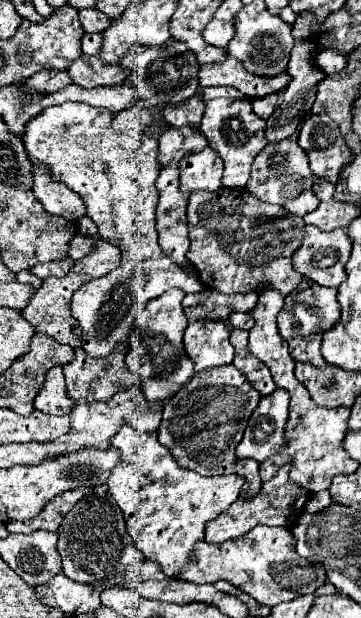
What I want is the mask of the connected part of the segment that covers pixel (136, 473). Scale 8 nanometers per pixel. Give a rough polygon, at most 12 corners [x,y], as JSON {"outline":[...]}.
{"outline":[[127,422],[107,488],[145,560],[179,576],[243,476],[175,464]]}

